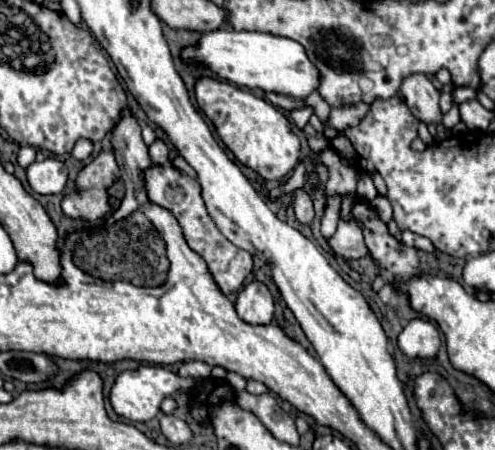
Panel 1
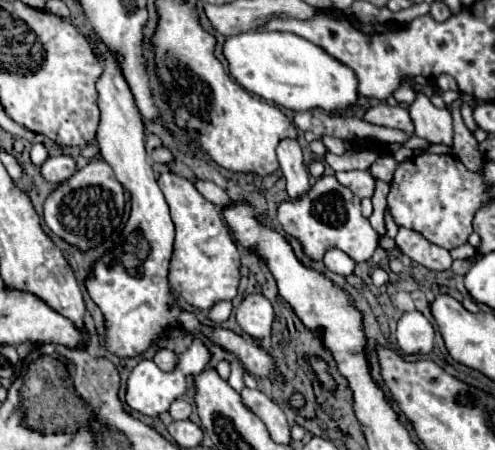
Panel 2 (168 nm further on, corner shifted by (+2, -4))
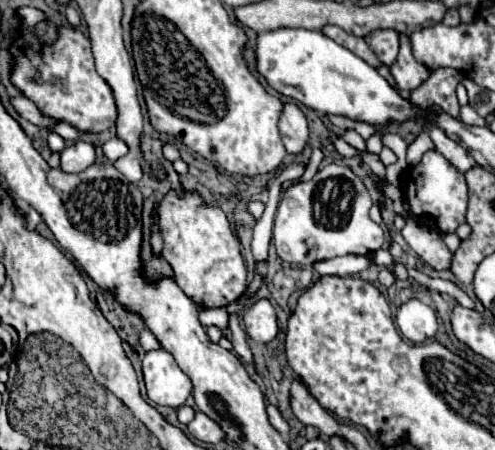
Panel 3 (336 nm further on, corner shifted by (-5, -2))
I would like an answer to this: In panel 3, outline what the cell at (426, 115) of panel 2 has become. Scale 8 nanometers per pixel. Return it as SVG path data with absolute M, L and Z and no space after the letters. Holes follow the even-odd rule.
M433 125L429 135L431 135L431 141L435 145L435 151L439 151L459 173L465 173L465 171L469 171L471 167L477 165L475 159L471 159L471 155L459 143L451 141L439 127Z

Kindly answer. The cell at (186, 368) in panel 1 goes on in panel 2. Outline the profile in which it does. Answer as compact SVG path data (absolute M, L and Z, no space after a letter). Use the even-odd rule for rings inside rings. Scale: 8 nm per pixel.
M158 349L156 357L154 357L154 363L156 363L160 369L164 369L164 371L172 371L172 369L176 369L178 359L176 359L176 355L174 355L172 351L168 351L168 349Z

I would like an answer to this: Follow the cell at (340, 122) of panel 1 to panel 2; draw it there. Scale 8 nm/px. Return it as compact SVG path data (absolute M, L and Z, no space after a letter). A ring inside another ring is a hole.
M378 103L378 105L370 107L362 119L372 125L394 127L394 129L400 129L406 133L414 133L414 125L412 125L412 119L410 119L406 107L398 107L398 105L392 107L388 103Z

